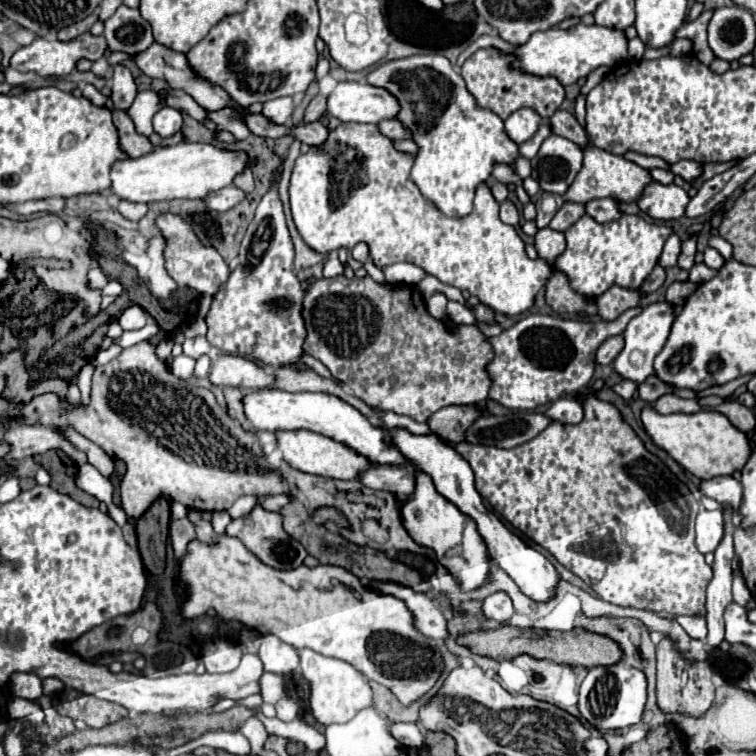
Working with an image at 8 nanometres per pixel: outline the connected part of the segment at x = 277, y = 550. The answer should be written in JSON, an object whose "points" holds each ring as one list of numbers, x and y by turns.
{"points":[[256,505,256,509,244,517,244,519,234,519,226,533,230,537,236,537,240,539,246,549,250,549,262,563,274,567,274,569,294,569,294,567,300,567,302,561,306,559,306,549,292,539,292,547,290,547,290,535,282,529,282,515,280,513,270,513,270,511,264,511,260,505]]}

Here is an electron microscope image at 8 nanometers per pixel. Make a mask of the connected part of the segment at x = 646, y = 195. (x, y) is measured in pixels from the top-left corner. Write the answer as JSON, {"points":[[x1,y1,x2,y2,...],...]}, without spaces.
{"points":[[652,181,644,187,642,195,638,197,638,207,652,219,670,221,680,219,684,215,688,201,690,197,682,187,674,183,662,185,658,181]]}

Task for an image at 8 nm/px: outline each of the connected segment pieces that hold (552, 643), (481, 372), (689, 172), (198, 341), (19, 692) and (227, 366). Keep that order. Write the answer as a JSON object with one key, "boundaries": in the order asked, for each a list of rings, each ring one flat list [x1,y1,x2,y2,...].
{"boundaries":[[[498,627,490,631,474,631,474,633,464,633,456,639,458,645,468,647,472,653,490,657,496,661,502,659,512,659,520,653,530,653,538,659,552,659,556,663,566,663,566,665,580,665,580,667,596,667,596,665,612,665,618,663,622,653,620,647,610,641,608,637,588,633,584,629,572,629,566,633,560,631,538,631,538,629,520,629,520,627]],[[372,277,346,279,310,279,304,285,304,321,308,337,304,349,314,359,322,361,336,379,344,381,352,395,372,407,408,415,424,423,432,413,448,405,474,405,488,397,490,377,486,371,492,359,488,337,474,325,460,325,460,333,452,333,442,321,428,315,416,287,382,287]],[[678,161,678,163,670,165,670,171,674,175,680,175,682,179,686,179,686,181,692,183,702,173,702,167,696,161]],[[192,337,192,339,186,339,184,345,182,345,184,353,198,359,202,355,206,355,210,351,210,343,204,339,204,337]],[[14,673,10,677,10,687,16,697,24,697,30,701,34,701,42,695,42,681,40,681,40,677,36,677,32,673]],[[220,355,218,359,214,359,208,379,212,385,228,385,242,391,266,389,274,383,272,375,266,375,262,367,240,355]]]}

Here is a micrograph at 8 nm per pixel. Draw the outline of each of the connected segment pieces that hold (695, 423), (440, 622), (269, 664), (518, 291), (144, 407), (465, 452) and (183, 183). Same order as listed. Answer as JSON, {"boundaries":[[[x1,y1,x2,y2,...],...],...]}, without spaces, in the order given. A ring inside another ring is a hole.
{"boundaries":[[[646,405,640,413,640,423,656,447,666,451,678,465,698,479,712,479,718,475,734,475,742,471,750,457,750,443,722,413,698,411,694,415,660,415]],[[370,583,370,587,382,595,394,595,396,599,402,599,414,615,414,627,418,627,422,635,438,641,448,637,446,617,432,605,432,601,424,593,410,591,410,587,398,587,398,583]],[[276,635,264,637,260,651,258,651,258,657,264,663,264,669,270,673,276,673,276,675,294,673,300,665,296,649,284,641,280,641]],[[340,123,338,129,330,131,330,139,326,141,326,145,322,147,312,147,308,153,300,155,294,163,294,171,292,171,292,179,290,179,290,207,292,207,292,217,294,217,294,223,296,223,296,229,298,233,302,235,304,243,316,251,316,253,330,253,330,251,336,251,340,247,344,249,354,249,354,245,358,243,366,243,368,249,370,249,370,259,374,261,374,265,378,267,386,267,386,265,392,265,392,263,398,263,398,261,406,261,406,263,412,263,412,265,418,265,422,267,428,275,434,275,438,277,442,283,446,285,454,285,458,287,460,291,470,291,470,295,478,297,484,305,488,305,490,309,498,311,498,313,504,313,504,315,520,315,524,313,526,309,532,307,532,303,535,302,538,291,547,283,552,275,550,267,546,264,544,259,530,259,524,251,524,243,522,239,518,237,518,233,514,231,514,227,506,225,500,221,498,217,498,203,496,199,492,197,490,193,490,187,488,185,480,185,478,191,476,191,476,199,474,199,474,211,466,217,458,217,458,219,450,219,446,215,442,215,434,205,430,205,420,189,410,181,410,169,412,169,412,163,414,163,414,155,408,155,408,153,400,153,392,147,392,141,388,137,384,137,376,125,366,125,366,123]],[[148,341,124,349,120,357,112,359,102,367,96,367,92,379,90,407,78,407,70,411,66,401,60,401,54,393,48,393,42,397,34,397,30,403,16,409,16,413,26,425,72,425,84,437,100,445,110,457,122,459,128,467,120,485,122,509,132,519,138,519,150,507,150,503,154,503,154,499,162,495,172,497,188,509,222,511,230,509,232,503,242,495,264,497,286,493,286,485,280,481,278,471,264,459,256,435,242,429,232,417,228,417,226,411,218,407,212,391,202,387,190,387,184,379,174,377,164,365,164,361,156,357,154,347]],[[594,395,584,397,584,419,578,425,562,425,562,423,550,423,540,435,536,435,532,441,522,443,514,449,500,449,500,447,484,447,484,445,468,445,468,443,450,443,442,439,448,447,452,447,462,459,468,461,468,465,474,471,474,485,476,491,490,503,490,507,502,515,514,529,522,531,526,537,530,537,534,543,550,551,558,563,562,563,568,571,578,575,588,587,594,589,594,593,614,605,620,607,636,607,636,609,648,609,654,613,666,613,666,615,704,615,706,613,706,587,712,579,712,569,704,561,704,555,694,545,694,519,700,511,698,501,692,497,688,487,676,479,676,475,670,473,670,469,652,453,646,451,642,441,636,437,636,433,622,421,620,411,606,401,596,399]],[[178,143,170,147,158,147,142,157,126,157,118,159,110,171,110,189,108,195,114,195,118,199,134,201,134,203,152,203,152,201,172,201,172,199,204,199,208,191,218,191,222,187,232,185,232,179,244,171,244,167,250,165,250,157,244,151,228,151,206,143]]]}

